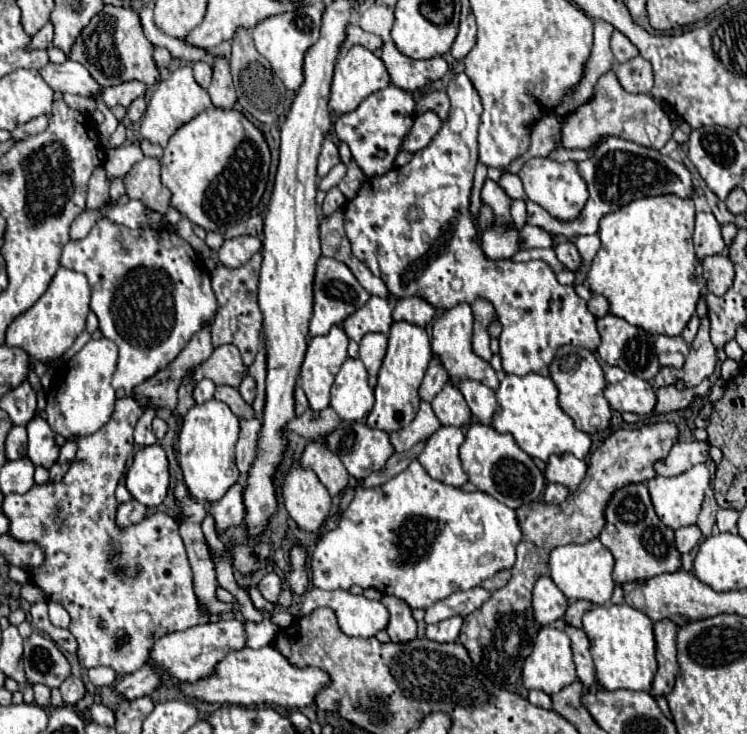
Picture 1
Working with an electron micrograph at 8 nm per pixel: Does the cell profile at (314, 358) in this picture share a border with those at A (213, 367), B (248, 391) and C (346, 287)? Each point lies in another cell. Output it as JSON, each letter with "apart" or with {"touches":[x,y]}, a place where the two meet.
{"A":"apart","B":"apart","C":{"touches":[324,334]}}

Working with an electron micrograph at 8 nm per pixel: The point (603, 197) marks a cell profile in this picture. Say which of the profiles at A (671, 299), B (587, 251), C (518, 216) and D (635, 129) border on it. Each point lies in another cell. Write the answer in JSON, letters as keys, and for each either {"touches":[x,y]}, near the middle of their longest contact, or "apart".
{"A":{"touches":[647,196]},"B":{"touches":[586,234]},"C":{"touches":[525,213]},"D":{"touches":[642,146]}}

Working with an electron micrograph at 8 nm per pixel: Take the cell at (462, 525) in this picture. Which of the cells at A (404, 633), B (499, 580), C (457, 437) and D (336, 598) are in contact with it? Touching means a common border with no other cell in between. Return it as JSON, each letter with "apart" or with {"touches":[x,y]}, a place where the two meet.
{"A":{"touches":[399,598]},"B":{"touches":[494,574]},"C":{"touches":[435,478]},"D":{"touches":[328,589]}}

